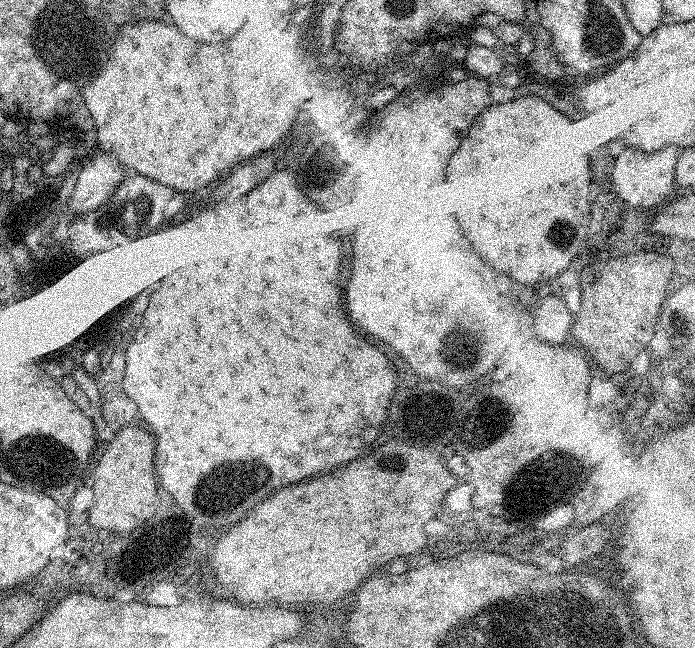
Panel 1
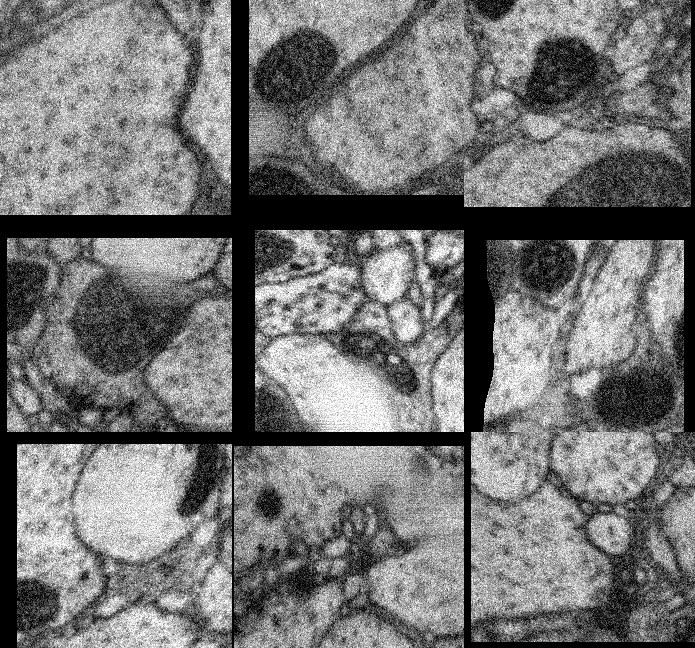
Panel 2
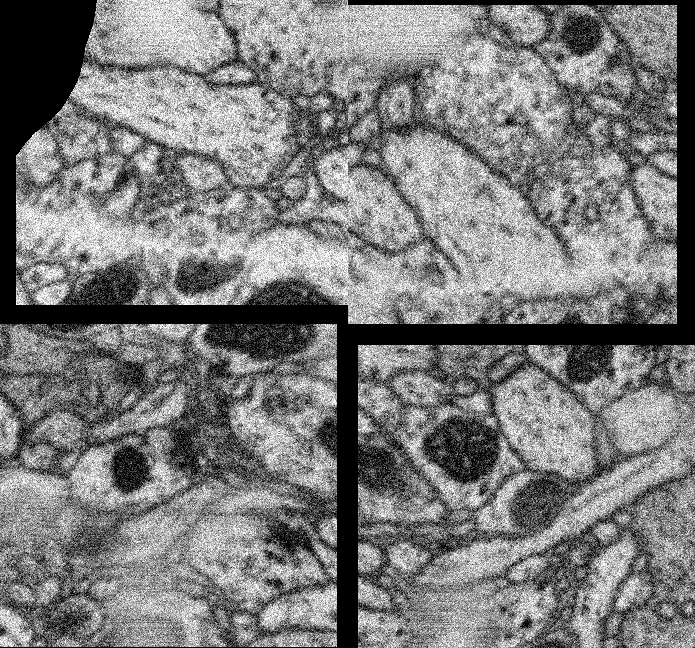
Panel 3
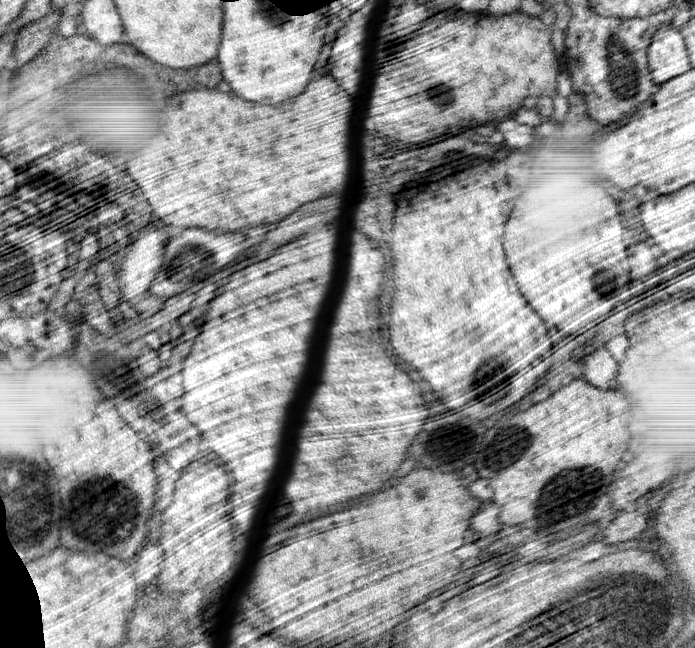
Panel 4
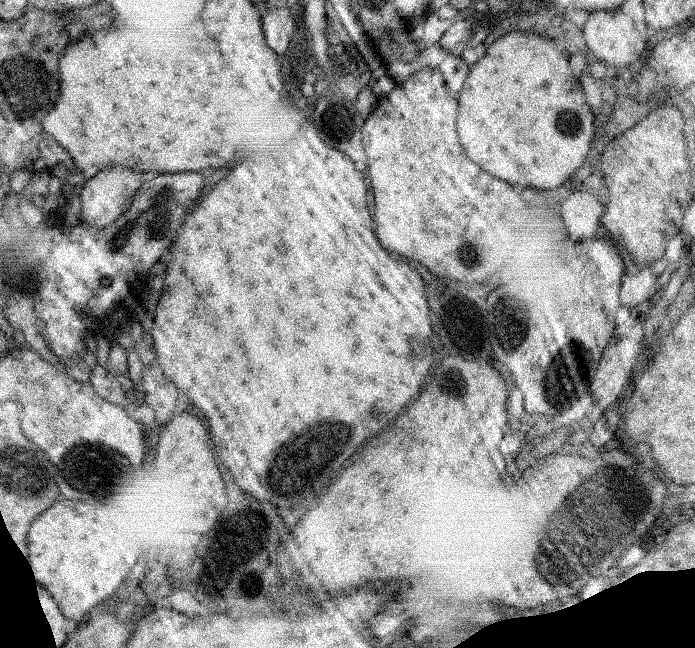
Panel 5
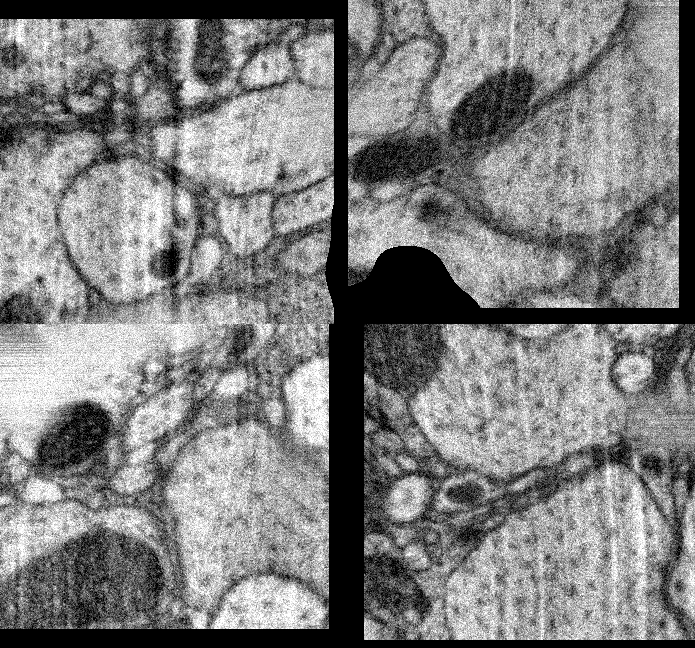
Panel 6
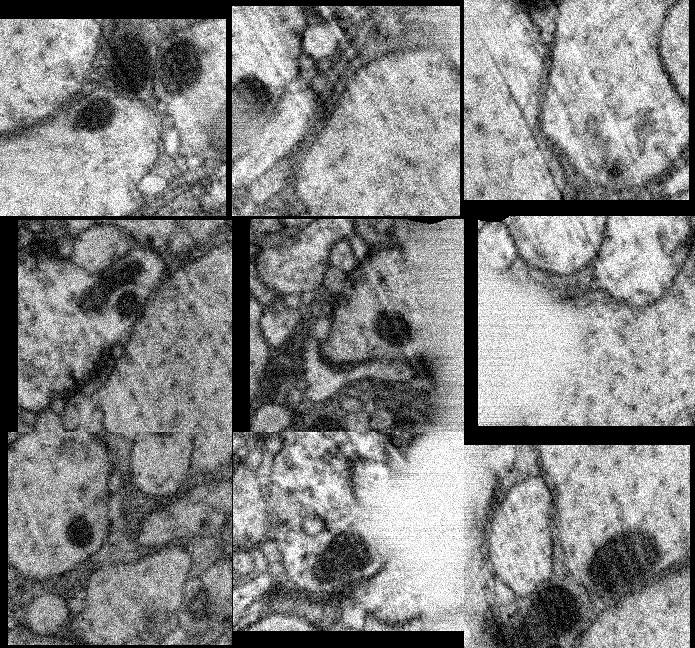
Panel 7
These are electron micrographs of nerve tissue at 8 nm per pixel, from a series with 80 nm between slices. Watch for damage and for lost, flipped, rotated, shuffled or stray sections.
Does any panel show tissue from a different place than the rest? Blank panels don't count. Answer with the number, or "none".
3

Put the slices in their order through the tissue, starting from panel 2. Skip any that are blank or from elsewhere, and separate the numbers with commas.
2, 6, 4, 1, 5, 7

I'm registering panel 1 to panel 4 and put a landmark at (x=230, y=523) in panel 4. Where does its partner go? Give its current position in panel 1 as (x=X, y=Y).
(x=152, y=482)

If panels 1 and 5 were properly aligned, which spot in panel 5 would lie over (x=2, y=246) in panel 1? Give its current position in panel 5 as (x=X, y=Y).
(x=26, y=299)

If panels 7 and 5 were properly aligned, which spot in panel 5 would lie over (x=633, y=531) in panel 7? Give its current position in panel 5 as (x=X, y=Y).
(x=311, y=419)

